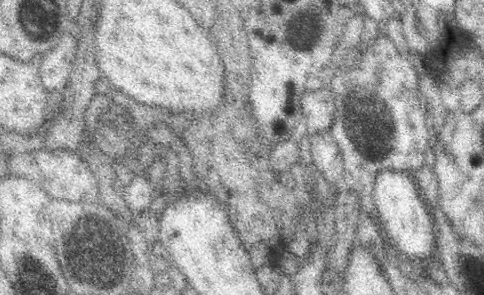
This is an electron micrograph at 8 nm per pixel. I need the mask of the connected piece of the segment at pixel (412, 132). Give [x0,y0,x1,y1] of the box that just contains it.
[331,36,432,279]

